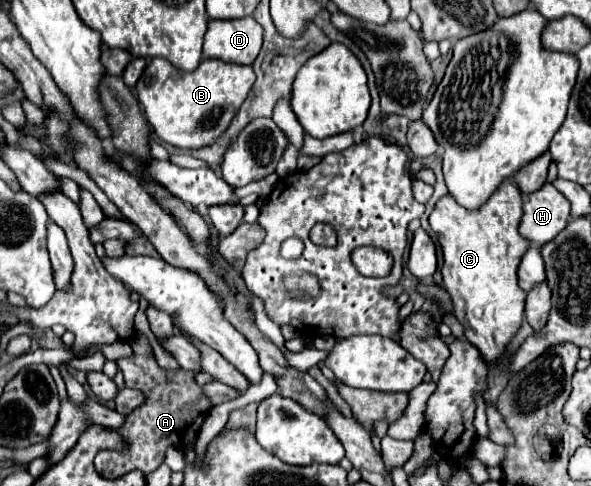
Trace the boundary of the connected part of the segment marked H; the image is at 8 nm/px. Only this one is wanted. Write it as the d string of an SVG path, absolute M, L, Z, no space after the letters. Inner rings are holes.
M544 184L524 198L520 234L532 244L544 246L566 228L568 216L568 200L552 184Z

